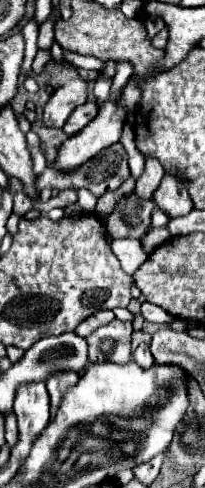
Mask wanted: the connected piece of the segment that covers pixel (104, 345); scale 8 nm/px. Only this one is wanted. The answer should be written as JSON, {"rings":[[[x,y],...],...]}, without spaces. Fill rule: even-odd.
{"rings":[[[118,319],[96,329],[88,341],[88,357],[92,363],[128,363],[130,361],[130,335],[132,323],[122,323]]]}

